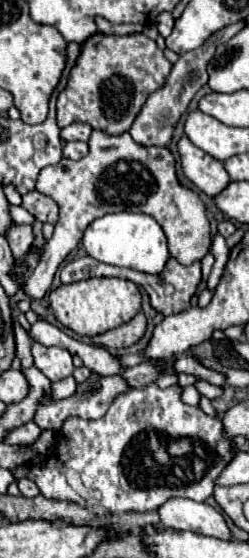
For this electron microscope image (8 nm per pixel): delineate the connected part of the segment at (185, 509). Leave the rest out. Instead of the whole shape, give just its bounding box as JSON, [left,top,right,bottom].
[159,498,231,542]

